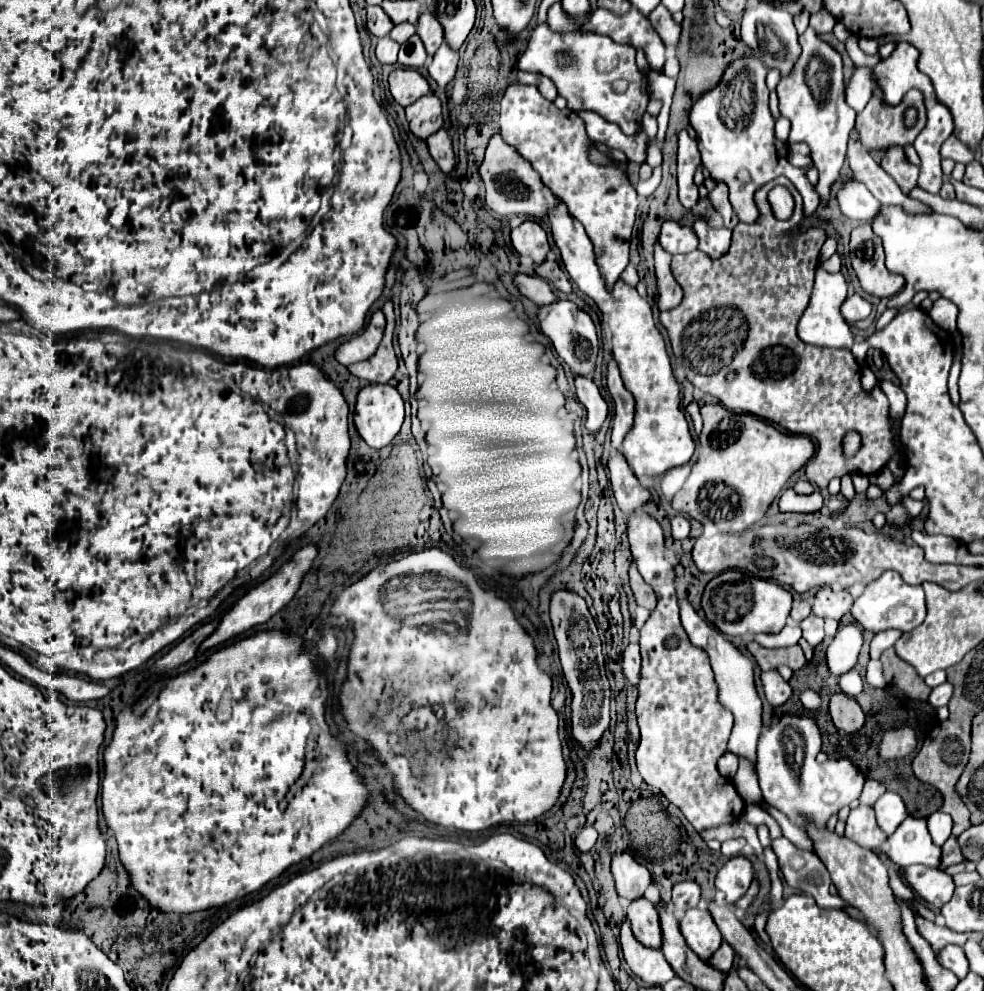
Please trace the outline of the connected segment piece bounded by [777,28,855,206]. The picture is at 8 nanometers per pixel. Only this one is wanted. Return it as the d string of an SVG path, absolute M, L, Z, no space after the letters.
M807 28L805 34L799 36L799 44L803 52L791 76L781 78L777 86L779 110L781 116L789 118L791 122L788 144L799 142L809 144L813 166L819 172L819 182L815 184L815 192L819 194L821 206L827 206L831 198L831 184L839 178L845 160L849 132L855 122L855 110L845 102L841 56L827 42L823 42L813 28Z

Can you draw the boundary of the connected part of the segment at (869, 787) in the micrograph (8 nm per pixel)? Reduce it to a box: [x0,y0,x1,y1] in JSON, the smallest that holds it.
[861,780,885,806]

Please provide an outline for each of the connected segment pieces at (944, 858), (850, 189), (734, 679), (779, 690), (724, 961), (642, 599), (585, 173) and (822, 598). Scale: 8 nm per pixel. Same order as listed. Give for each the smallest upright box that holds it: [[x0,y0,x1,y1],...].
[[939,836,965,866],[837,182,881,224],[679,600,763,764],[761,670,791,706],[707,942,735,972],[629,560,655,610],[501,82,639,286],[813,586,853,620]]

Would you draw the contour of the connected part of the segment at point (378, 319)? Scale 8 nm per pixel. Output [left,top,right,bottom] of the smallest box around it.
[335,310,385,366]

